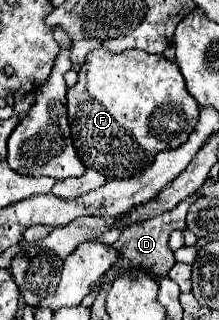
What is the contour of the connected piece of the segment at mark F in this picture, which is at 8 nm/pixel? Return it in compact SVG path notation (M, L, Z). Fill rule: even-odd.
M97 49L89 53L79 69L79 81L67 91L67 109L71 137L79 157L87 161L87 167L101 169L101 173L107 173L111 179L131 177L133 173L149 167L157 151L183 145L199 119L199 105L189 95L177 65L163 55L151 55L141 49L129 49L123 53Z

